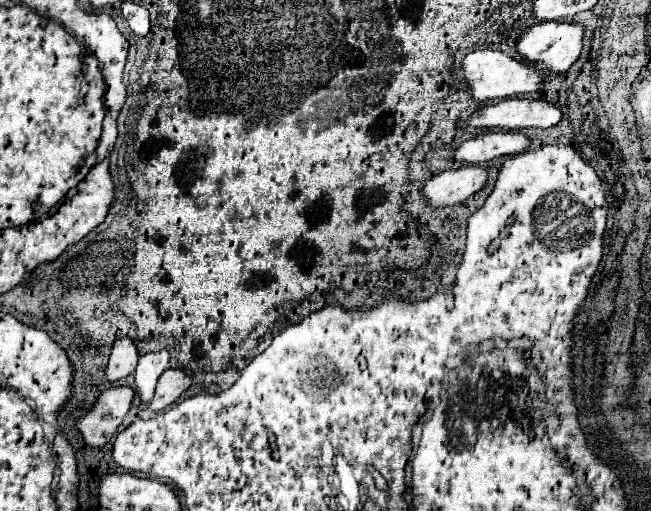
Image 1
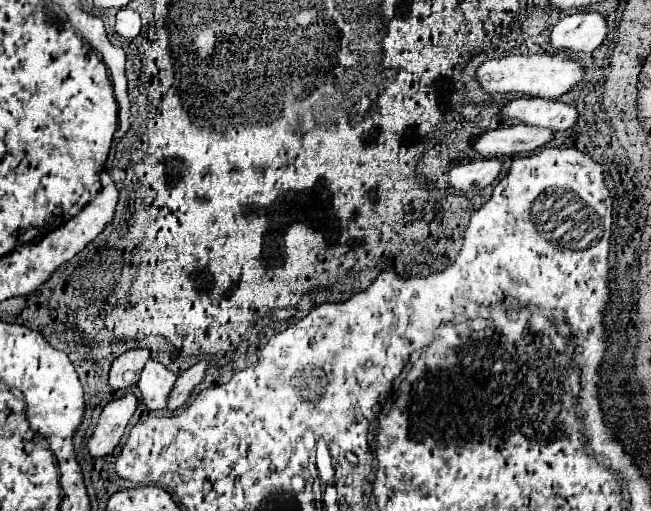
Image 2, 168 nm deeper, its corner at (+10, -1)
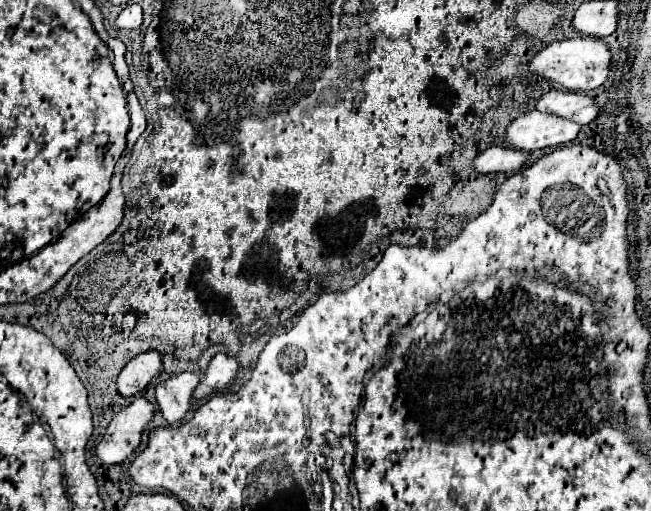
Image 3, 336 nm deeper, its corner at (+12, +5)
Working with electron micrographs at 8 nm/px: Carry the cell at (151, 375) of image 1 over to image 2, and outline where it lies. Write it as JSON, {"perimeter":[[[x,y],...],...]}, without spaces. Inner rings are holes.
{"perimeter":[[[148,359],[136,385],[142,393],[142,403],[146,405],[146,409],[166,409],[166,397],[174,381],[176,375],[168,367],[164,367],[156,359]]]}

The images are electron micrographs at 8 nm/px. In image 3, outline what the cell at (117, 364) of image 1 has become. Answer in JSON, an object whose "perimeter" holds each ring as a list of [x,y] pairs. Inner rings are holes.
{"perimeter":[[[158,351],[140,353],[118,375],[118,393],[122,397],[140,395],[162,373],[162,357]]]}

